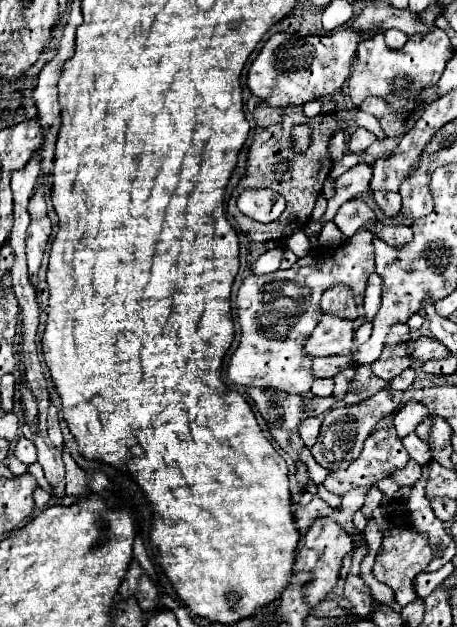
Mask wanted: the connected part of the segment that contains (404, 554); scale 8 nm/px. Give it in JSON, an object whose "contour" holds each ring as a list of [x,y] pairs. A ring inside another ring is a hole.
{"contour":[[[393,498],[389,500],[393,508],[393,516],[391,516],[391,522],[389,522],[389,534],[383,536],[383,544],[381,544],[381,550],[377,554],[377,560],[375,560],[375,566],[373,566],[373,576],[387,584],[393,592],[395,592],[395,598],[401,606],[407,606],[409,602],[413,602],[417,598],[411,582],[413,578],[423,572],[427,568],[427,564],[431,562],[431,548],[429,548],[429,542],[427,542],[427,536],[413,530],[413,526],[409,524],[407,518],[403,518],[407,514],[405,506],[403,506],[403,500],[401,498]]]}

